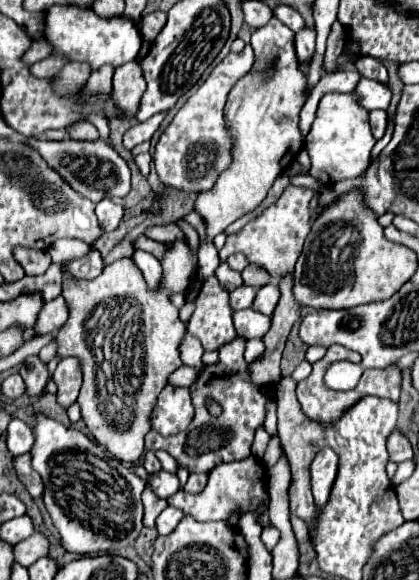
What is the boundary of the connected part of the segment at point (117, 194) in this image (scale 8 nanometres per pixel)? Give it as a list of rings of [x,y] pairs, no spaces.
[[[32,140],[32,146],[42,154],[42,158],[84,198],[100,202],[102,198],[124,198],[130,192],[130,168],[120,158],[120,154],[104,140],[80,142],[80,140]]]

